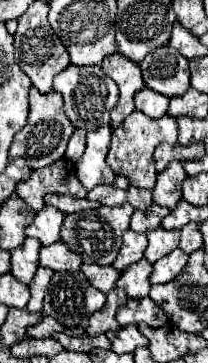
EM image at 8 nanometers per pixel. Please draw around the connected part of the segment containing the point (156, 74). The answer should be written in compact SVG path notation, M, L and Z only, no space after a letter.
M170 45L158 47L140 61L142 77L146 87L166 97L182 95L190 87L188 59Z

